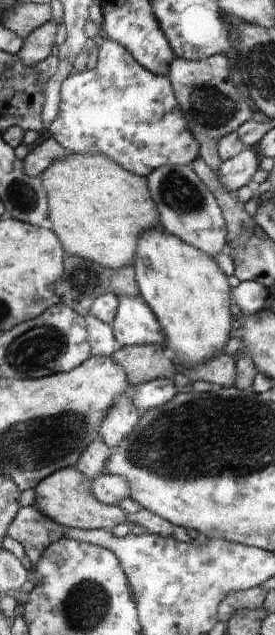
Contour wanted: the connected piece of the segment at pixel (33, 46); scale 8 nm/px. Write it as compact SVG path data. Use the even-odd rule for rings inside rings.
M51 19L37 28L32 35L23 39L22 49L17 53L17 56L24 65L36 65L51 55L52 47L55 45L57 27L56 22Z

